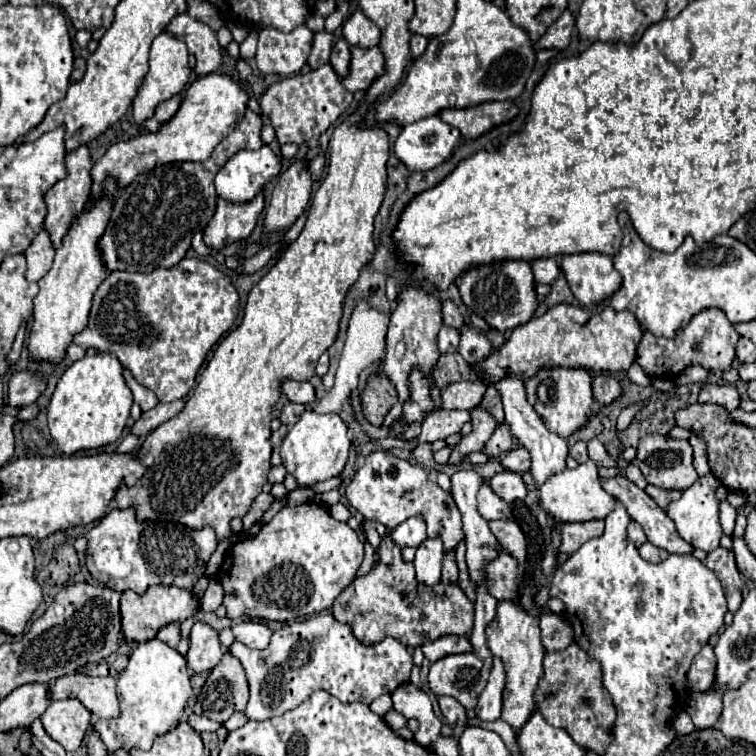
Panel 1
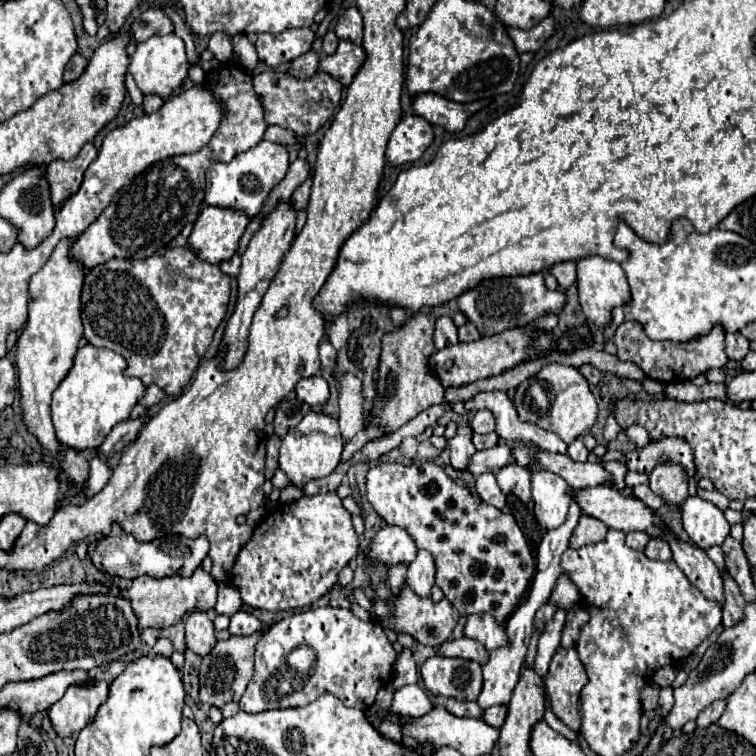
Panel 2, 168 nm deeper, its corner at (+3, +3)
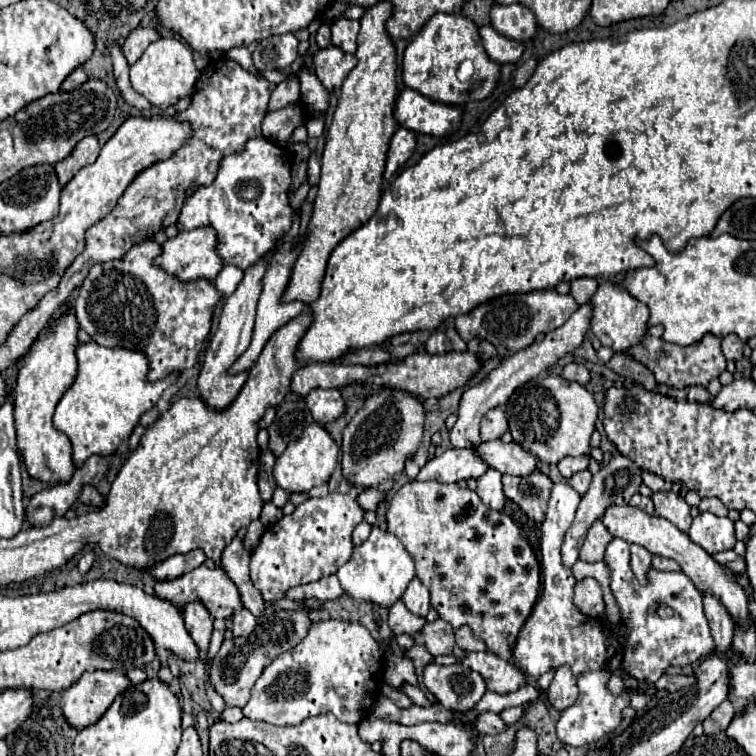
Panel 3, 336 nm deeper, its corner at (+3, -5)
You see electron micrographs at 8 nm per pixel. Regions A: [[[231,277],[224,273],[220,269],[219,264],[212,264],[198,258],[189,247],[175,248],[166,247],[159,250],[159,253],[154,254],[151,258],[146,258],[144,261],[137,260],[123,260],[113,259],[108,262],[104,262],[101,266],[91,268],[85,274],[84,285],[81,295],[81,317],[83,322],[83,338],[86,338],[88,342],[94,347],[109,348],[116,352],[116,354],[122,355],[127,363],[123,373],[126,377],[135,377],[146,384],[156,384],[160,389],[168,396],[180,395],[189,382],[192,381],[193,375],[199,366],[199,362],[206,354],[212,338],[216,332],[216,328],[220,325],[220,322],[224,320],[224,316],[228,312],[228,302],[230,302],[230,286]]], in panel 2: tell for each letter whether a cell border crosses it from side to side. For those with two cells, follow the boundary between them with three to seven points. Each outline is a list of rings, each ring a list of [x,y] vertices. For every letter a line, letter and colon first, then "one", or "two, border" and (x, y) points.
A: one

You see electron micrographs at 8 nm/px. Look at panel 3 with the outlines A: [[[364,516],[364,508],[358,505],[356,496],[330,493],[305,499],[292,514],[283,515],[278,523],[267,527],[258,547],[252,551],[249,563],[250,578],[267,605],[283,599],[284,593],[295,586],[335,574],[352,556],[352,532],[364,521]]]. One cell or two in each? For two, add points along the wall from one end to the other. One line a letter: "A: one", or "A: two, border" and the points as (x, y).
A: one

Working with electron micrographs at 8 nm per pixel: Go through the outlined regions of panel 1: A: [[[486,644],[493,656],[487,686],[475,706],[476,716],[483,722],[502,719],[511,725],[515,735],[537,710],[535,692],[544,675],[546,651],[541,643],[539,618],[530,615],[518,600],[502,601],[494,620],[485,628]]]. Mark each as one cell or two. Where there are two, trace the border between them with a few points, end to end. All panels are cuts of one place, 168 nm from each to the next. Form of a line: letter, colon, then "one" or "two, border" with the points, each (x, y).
A: two, border (494, 656), (503, 663), (505, 672), (500, 717)

